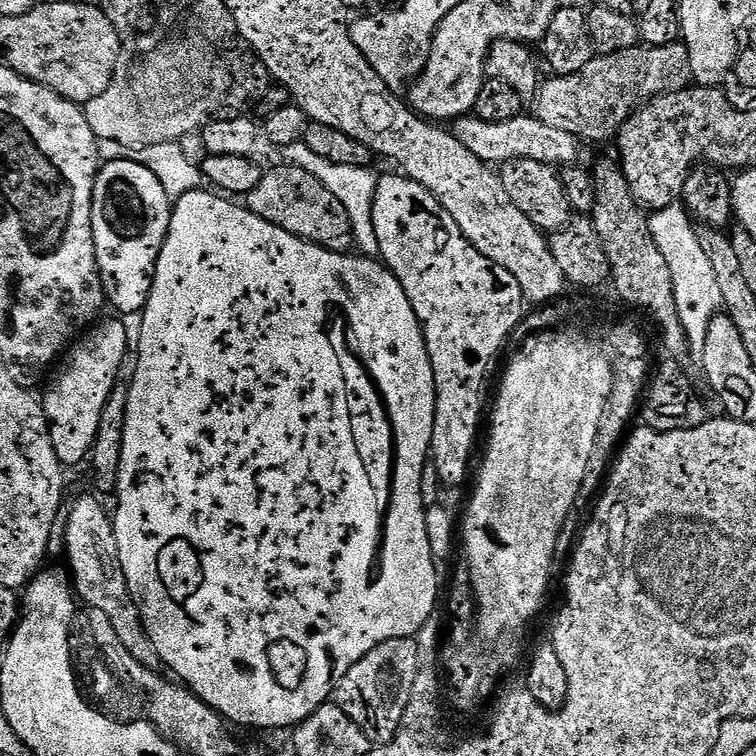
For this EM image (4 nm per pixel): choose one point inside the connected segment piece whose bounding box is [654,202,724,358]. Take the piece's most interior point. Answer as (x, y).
(695, 289)

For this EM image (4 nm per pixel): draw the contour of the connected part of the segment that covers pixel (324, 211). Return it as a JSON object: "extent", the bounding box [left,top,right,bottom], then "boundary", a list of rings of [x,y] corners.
{"extent":[246,162,353,254],"boundary":[[[280,162],[277,168],[272,168],[269,172],[267,169],[261,175],[258,186],[254,186],[254,190],[248,192],[246,207],[254,214],[258,214],[258,218],[266,218],[266,222],[286,230],[286,234],[294,234],[331,252],[348,254],[353,251],[352,227],[350,218],[346,215],[346,206],[342,206],[342,202],[338,202],[338,198],[334,198],[334,194],[330,194],[330,190],[326,190],[326,186],[318,182],[318,178],[314,178],[314,174],[306,174],[306,170],[302,170],[299,163]]]}

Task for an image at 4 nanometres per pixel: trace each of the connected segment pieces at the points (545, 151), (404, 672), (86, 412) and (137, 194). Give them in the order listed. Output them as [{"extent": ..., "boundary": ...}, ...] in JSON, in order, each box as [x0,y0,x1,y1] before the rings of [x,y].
[{"extent":[450,114,581,166],"boundary":[[[474,114],[461,116],[451,125],[450,131],[470,154],[474,154],[483,164],[499,166],[517,160],[530,158],[530,162],[542,162],[553,166],[572,166],[580,156],[581,141],[574,134],[566,134],[566,130],[558,130],[555,126],[546,126],[538,117],[521,114],[510,118],[510,122],[482,122]]]},{"extent":[334,637,414,746],"boundary":[[[413,637],[390,638],[390,642],[382,642],[363,656],[346,674],[334,689],[334,703],[346,712],[350,722],[366,734],[373,746],[389,744],[401,735],[403,711],[406,710],[408,685],[414,674]]]},{"extent":[42,320,130,466],"boundary":[[[103,320],[87,334],[81,335],[63,353],[59,361],[60,369],[42,395],[44,417],[48,420],[54,454],[64,466],[80,464],[83,460],[85,463],[91,457],[106,398],[110,398],[110,390],[118,382],[119,376],[116,375],[124,364],[124,355],[130,352],[127,326],[120,320]]]},{"extent":[92,160,173,313],"boundary":[[[109,160],[97,171],[92,195],[92,233],[104,298],[111,307],[113,304],[120,312],[143,313],[150,298],[152,274],[156,271],[156,263],[168,233],[173,207],[166,190],[162,190],[162,182],[158,182],[158,178],[154,178],[146,166],[138,166],[138,162]]]}]

